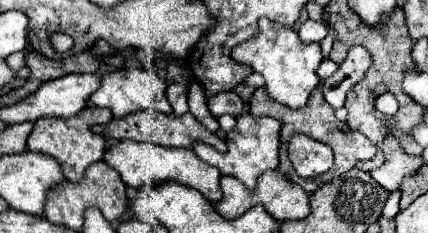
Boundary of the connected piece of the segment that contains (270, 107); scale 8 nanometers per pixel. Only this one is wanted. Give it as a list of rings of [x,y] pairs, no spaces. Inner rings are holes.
[[[321,86],[315,88],[315,92],[311,92],[309,104],[305,104],[303,108],[297,108],[297,110],[287,108],[285,104],[279,104],[279,102],[275,102],[275,100],[271,100],[271,98],[267,96],[265,88],[257,88],[257,90],[253,92],[251,100],[249,100],[249,112],[255,114],[255,116],[273,116],[275,120],[281,122],[281,146],[279,146],[279,168],[277,168],[277,170],[279,170],[283,176],[287,176],[289,180],[293,180],[293,182],[297,182],[299,186],[303,186],[309,194],[315,192],[319,186],[331,182],[333,178],[339,178],[341,174],[349,172],[359,160],[371,160],[371,158],[375,156],[375,146],[373,146],[363,134],[349,130],[349,126],[347,126],[345,122],[341,122],[341,120],[335,118],[335,110],[325,102],[323,92],[321,92]],[[293,132],[303,132],[303,134],[315,136],[315,138],[321,140],[321,142],[333,142],[333,152],[335,152],[335,164],[333,164],[333,168],[331,168],[329,172],[321,174],[321,176],[315,176],[315,178],[299,178],[299,176],[295,174],[295,170],[293,170],[293,164],[291,164],[289,158],[287,158],[287,142],[289,142],[289,138],[291,138]]]

